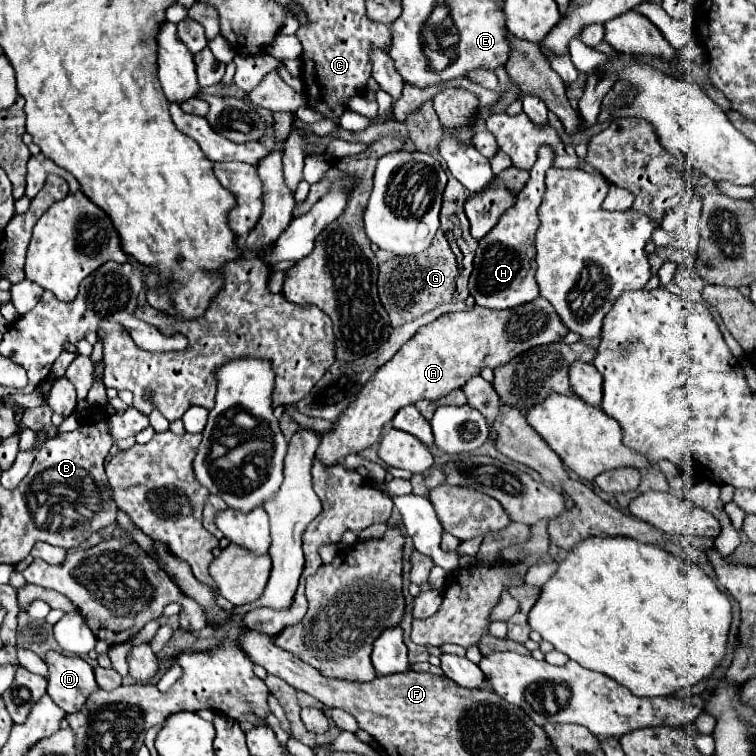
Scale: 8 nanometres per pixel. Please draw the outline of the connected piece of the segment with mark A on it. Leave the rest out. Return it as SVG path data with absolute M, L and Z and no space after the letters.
M536 298L518 308L490 310L472 306L464 312L444 314L428 326L422 326L410 342L406 342L390 362L386 362L366 388L358 394L356 404L342 414L342 420L334 424L330 434L322 434L318 448L324 464L336 464L346 454L358 454L364 448L380 440L382 428L394 418L394 414L418 400L438 400L448 392L462 388L466 380L476 376L484 366L498 368L508 364L514 356L540 346L558 342L566 334L566 326L558 320L552 304L544 298Z

